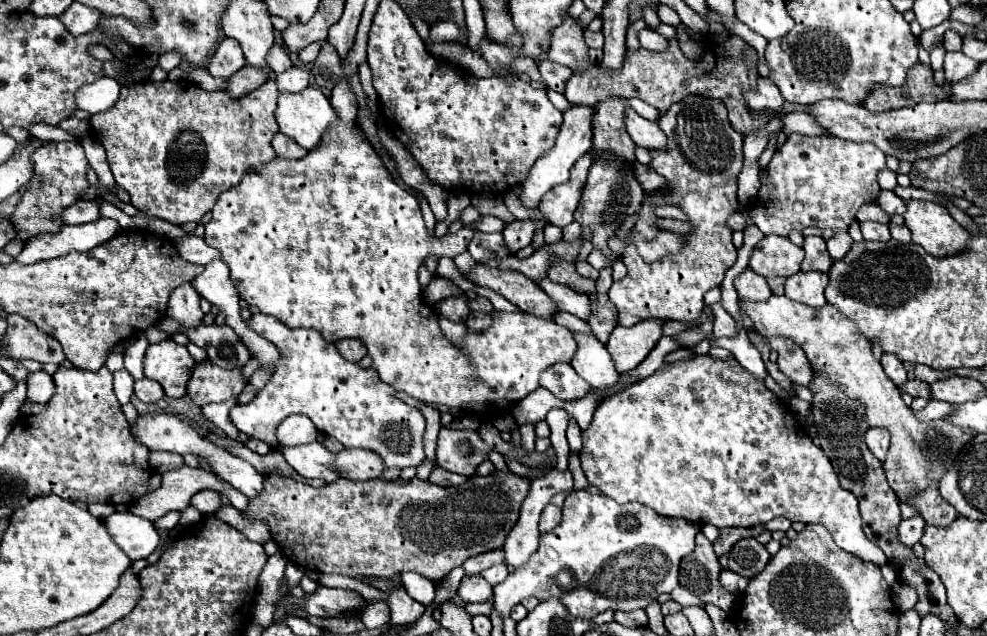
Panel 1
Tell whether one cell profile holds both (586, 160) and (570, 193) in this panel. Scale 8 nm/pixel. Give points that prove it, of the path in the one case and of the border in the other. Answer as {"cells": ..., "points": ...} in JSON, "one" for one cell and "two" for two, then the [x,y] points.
{"cells":"one","points":[[576,177]]}

